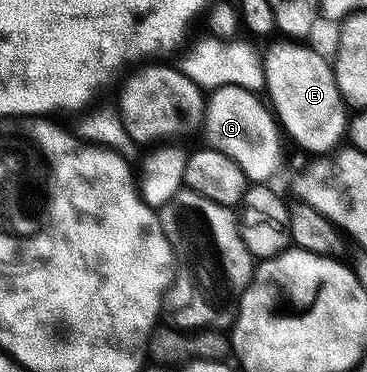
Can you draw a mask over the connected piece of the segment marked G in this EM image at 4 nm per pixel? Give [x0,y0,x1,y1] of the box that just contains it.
[201,87,283,184]

